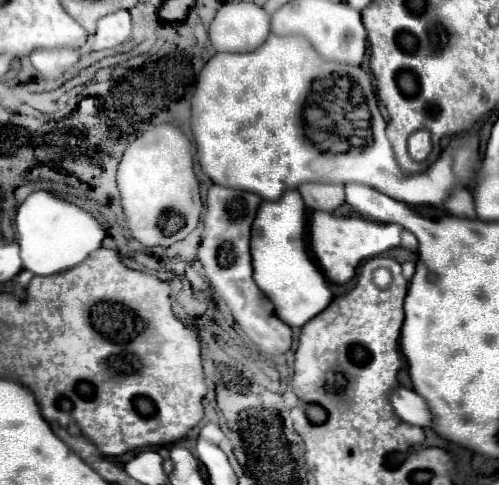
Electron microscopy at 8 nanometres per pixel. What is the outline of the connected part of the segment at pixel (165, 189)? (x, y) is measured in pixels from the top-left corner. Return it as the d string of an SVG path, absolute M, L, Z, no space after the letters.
M171 123L155 125L127 147L117 169L117 185L129 229L133 237L147 247L169 247L185 239L199 225L203 203L193 173L191 141Z

